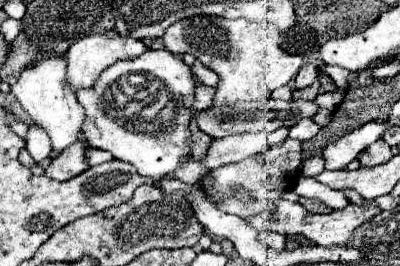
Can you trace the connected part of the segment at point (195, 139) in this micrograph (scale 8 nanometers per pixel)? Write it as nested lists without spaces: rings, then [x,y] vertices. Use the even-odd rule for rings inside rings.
[[[193,116],[191,122],[189,122],[189,130],[191,130],[191,144],[193,144],[193,146],[191,146],[191,154],[197,156],[197,158],[203,158],[203,156],[205,156],[205,150],[207,150],[209,144],[211,144],[211,138],[197,128],[195,116]]]

